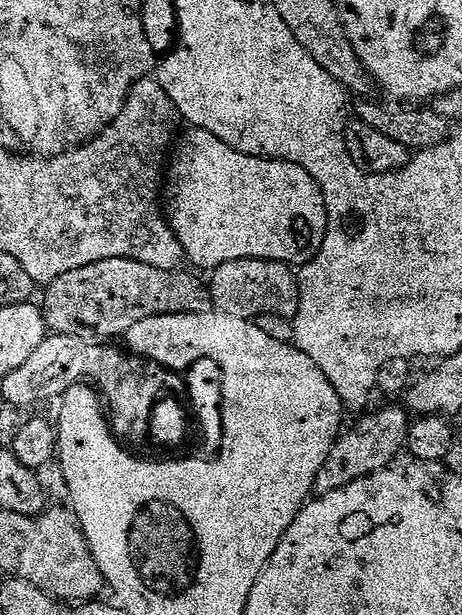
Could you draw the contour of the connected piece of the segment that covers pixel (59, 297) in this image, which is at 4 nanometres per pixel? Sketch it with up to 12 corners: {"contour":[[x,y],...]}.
{"contour":[[110,258],[47,285],[53,333],[123,337],[198,312],[200,284]]}

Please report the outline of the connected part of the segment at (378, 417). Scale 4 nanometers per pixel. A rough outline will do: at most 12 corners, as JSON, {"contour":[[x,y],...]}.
{"contour":[[401,405],[357,417],[319,467],[317,495],[389,469],[405,449]]}

